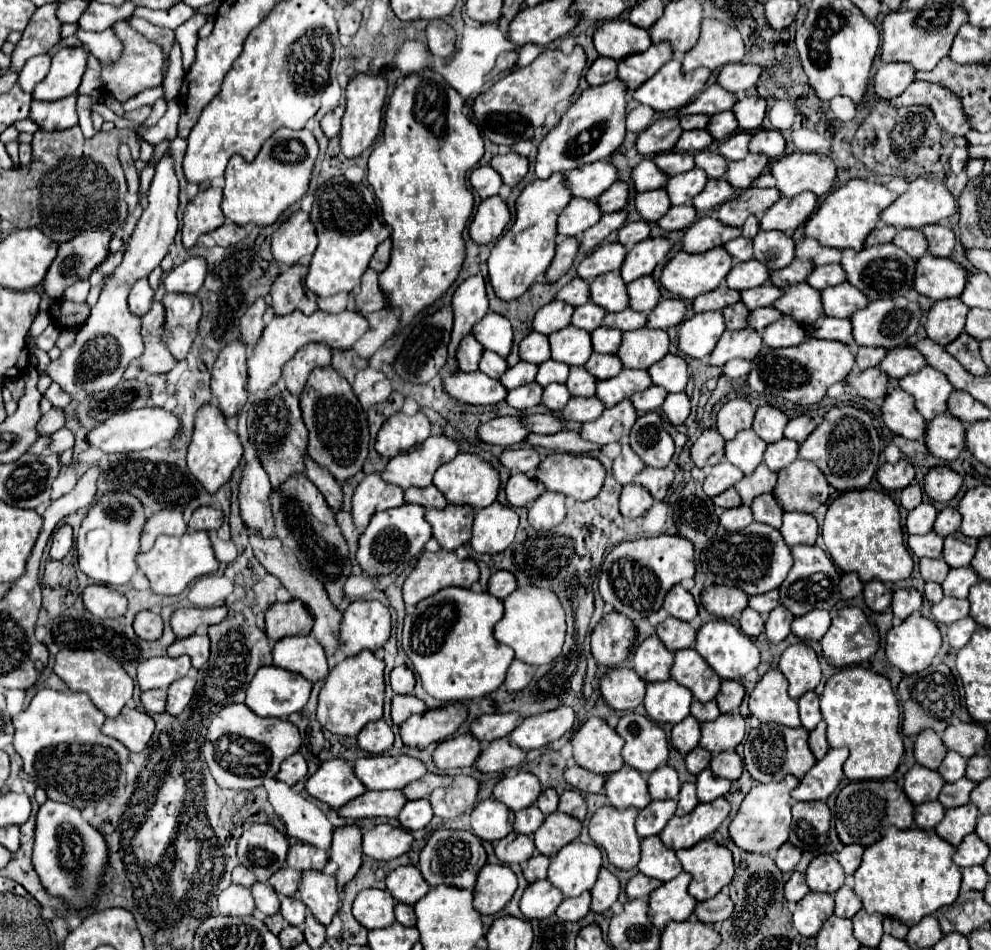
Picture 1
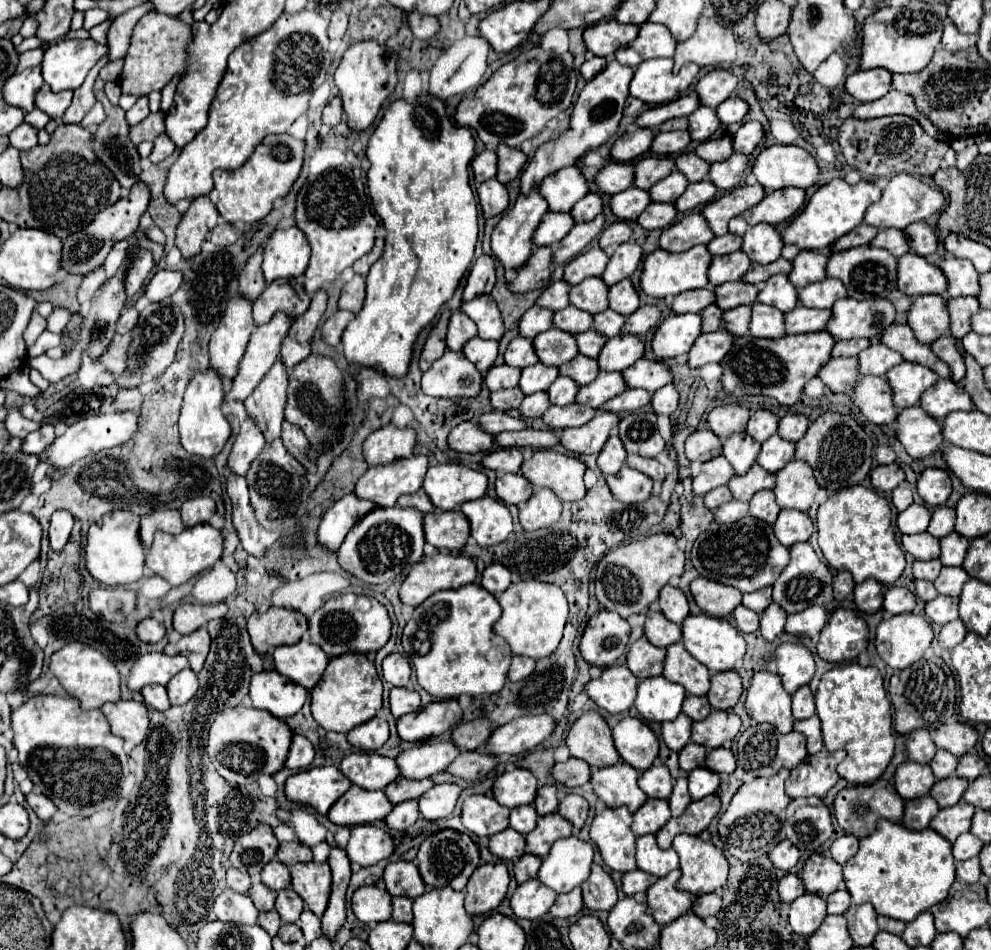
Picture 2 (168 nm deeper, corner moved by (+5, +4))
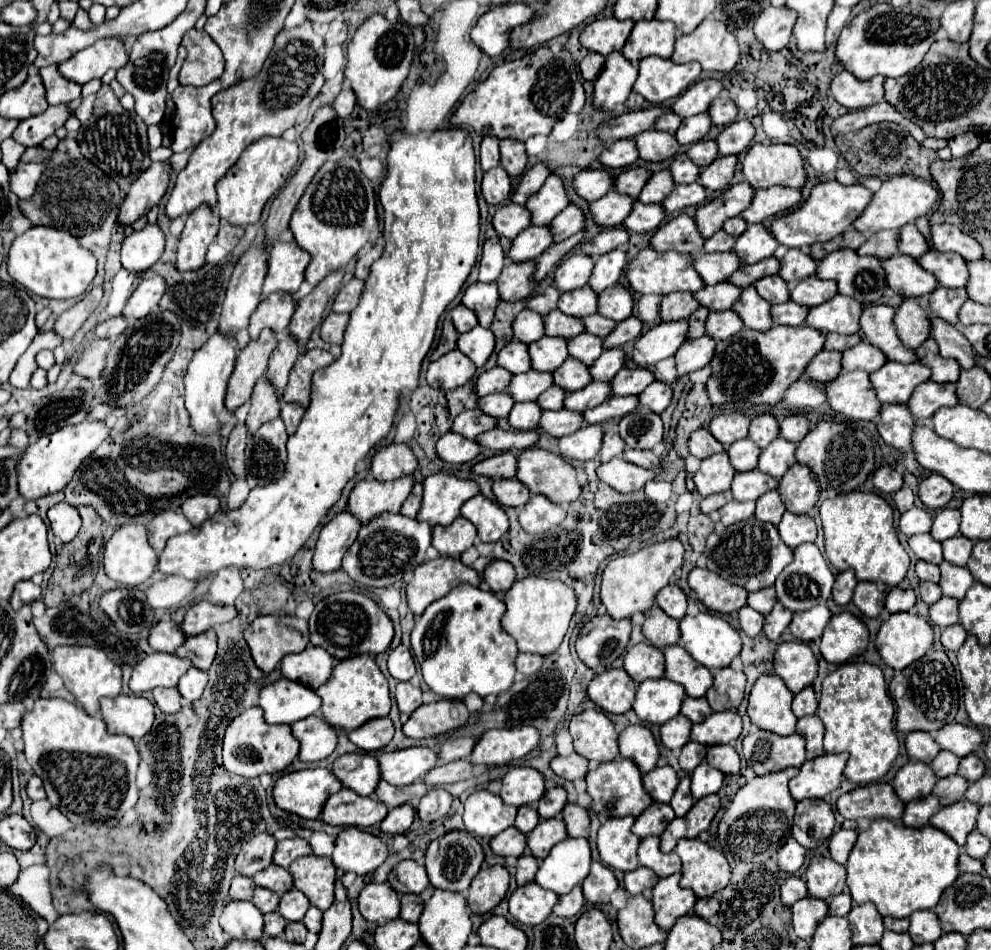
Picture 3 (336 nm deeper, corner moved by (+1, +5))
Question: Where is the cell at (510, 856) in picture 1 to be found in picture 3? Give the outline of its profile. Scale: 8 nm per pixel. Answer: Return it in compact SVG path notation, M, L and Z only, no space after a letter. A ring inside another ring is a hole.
M509 826L507 830L503 830L491 840L491 848L497 856L517 856L519 858L525 852L525 846L527 846L525 834L519 832L515 826Z

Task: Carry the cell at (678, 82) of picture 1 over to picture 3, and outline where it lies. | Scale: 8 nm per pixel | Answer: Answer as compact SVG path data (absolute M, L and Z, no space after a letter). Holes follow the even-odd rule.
M647 56L639 62L639 76L633 90L651 104L661 104L677 98L701 74L701 64L675 64L673 60Z

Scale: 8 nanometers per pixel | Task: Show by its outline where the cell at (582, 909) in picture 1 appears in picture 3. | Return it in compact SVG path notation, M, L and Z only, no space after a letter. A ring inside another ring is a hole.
M575 886L569 894L559 896L559 902L555 904L553 914L561 916L561 918L571 918L571 916L581 912L583 904L585 904L585 898L583 898L583 892L581 892L581 886Z

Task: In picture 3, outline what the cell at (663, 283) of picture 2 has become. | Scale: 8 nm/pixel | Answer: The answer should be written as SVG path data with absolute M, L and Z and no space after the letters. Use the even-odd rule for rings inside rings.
M645 248L633 260L629 260L627 280L629 280L629 286L633 292L661 294L661 296L671 294L671 292L679 292L679 290L695 292L695 290L701 290L705 286L705 284L701 284L701 278L693 270L689 256L679 254L679 252L655 252L653 248Z

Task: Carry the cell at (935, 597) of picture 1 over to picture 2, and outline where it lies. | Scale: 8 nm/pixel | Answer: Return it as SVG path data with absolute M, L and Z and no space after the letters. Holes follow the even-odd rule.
M915 581L915 591L923 601L931 601L935 599L939 593L935 589L935 585L931 581Z

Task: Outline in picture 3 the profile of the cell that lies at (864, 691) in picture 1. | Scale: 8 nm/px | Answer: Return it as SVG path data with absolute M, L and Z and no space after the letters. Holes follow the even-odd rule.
M855 662L855 664L843 664L835 672L831 672L823 680L823 690L821 690L821 700L819 700L819 710L817 716L823 720L827 732L825 732L825 752L829 754L839 754L847 752L849 760L845 766L845 776L849 782L865 786L871 782L881 780L891 764L895 762L899 754L899 740L895 736L894 717L895 704L891 700L883 672L879 666L873 666L869 662Z

